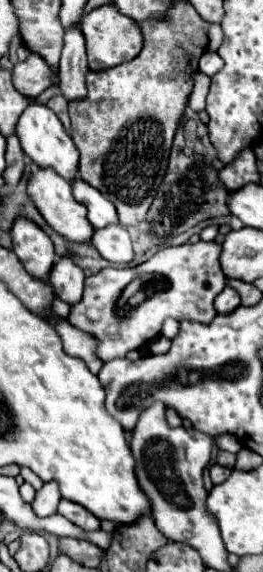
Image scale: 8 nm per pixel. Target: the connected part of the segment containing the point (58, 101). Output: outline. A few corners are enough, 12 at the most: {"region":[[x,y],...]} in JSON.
{"region":[[53,96],[47,106],[69,130],[67,100],[63,96]]}

